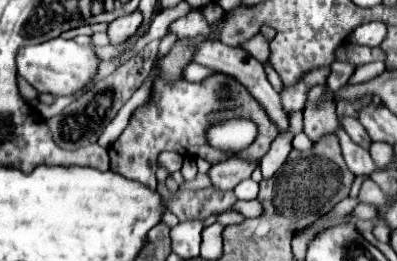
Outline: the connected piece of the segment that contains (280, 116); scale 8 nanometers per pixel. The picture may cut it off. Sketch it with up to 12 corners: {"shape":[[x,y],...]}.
{"shape":[[204,42],[194,62],[246,84],[284,134],[288,114],[264,66],[242,48]]}

